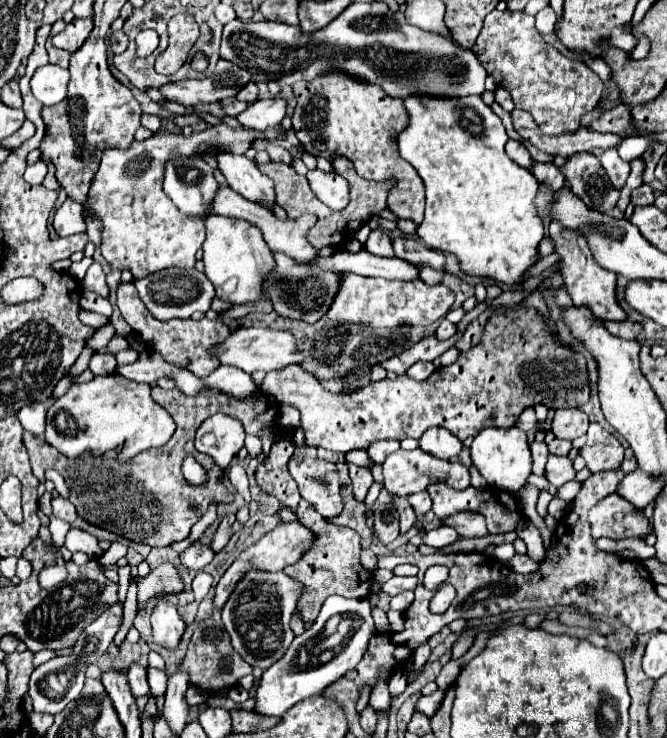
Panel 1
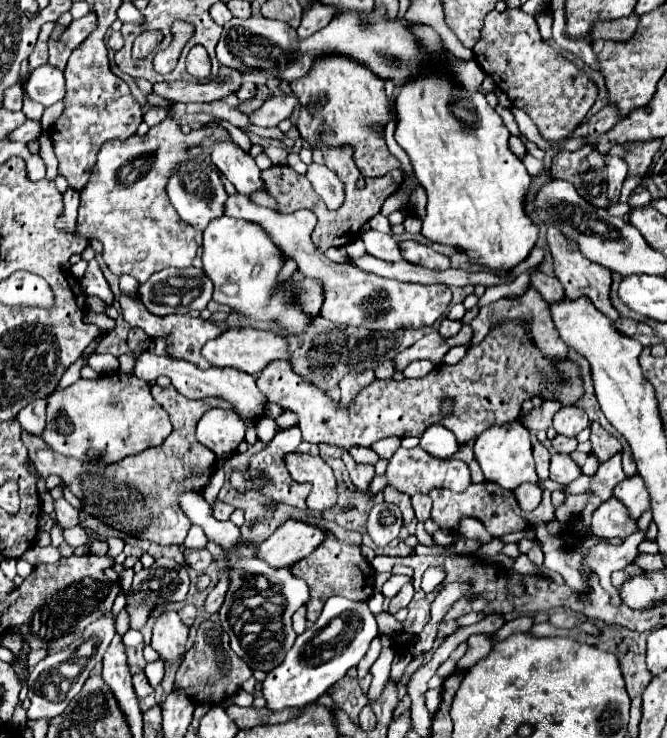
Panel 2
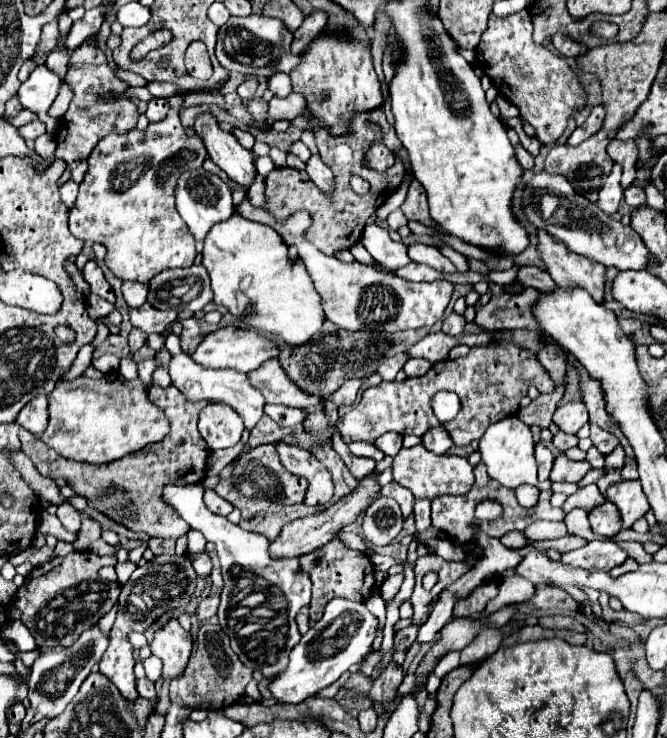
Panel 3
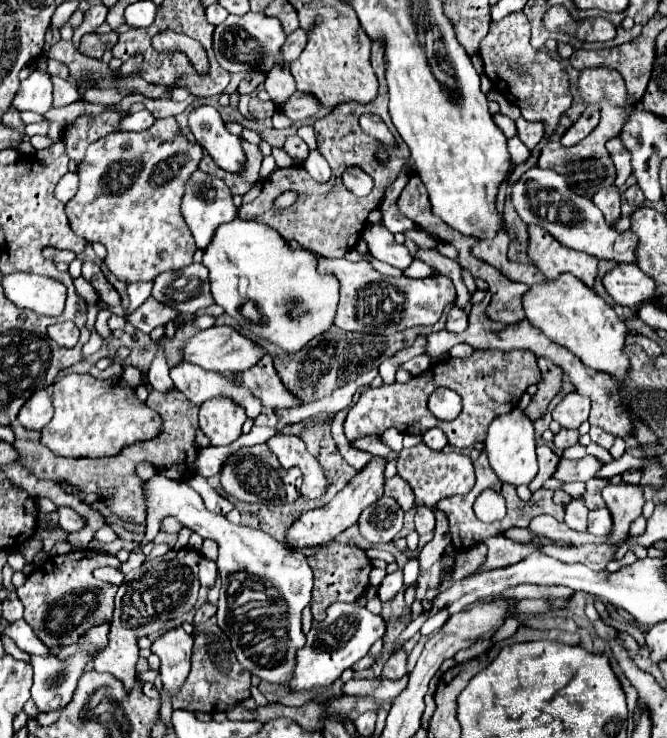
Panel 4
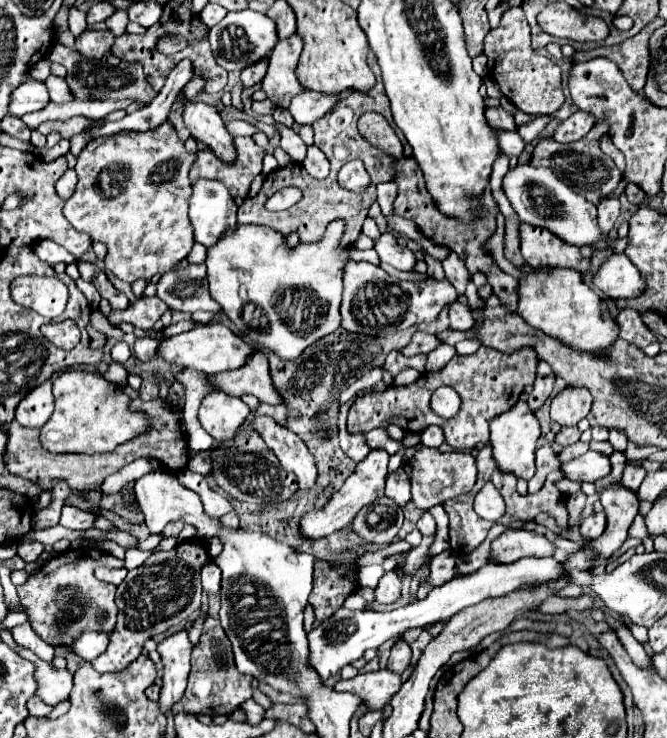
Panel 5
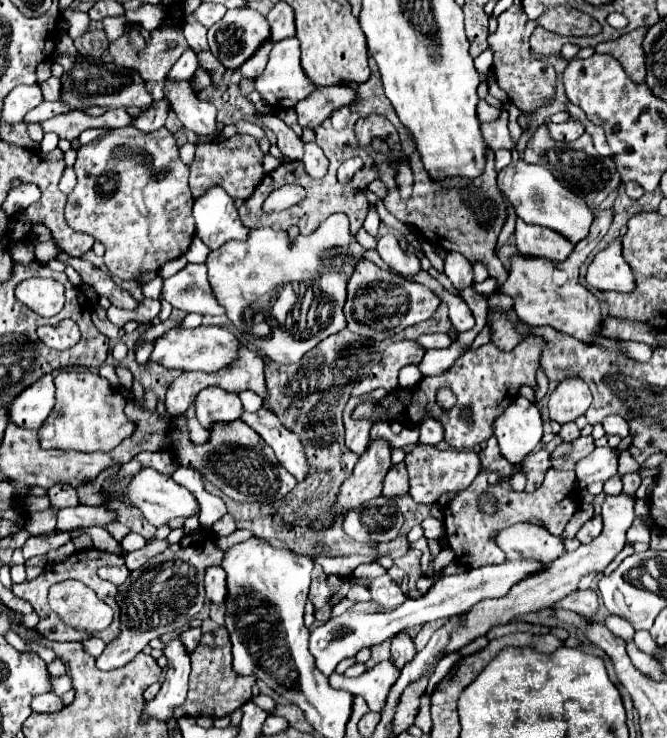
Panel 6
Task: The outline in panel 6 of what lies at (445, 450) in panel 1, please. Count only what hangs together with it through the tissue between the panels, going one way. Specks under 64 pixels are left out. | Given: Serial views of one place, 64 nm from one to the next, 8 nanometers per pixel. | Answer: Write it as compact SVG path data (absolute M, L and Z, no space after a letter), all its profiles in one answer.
M426 416L426 420L420 422L420 442L424 444L438 444L444 438L442 424L434 420L432 416Z

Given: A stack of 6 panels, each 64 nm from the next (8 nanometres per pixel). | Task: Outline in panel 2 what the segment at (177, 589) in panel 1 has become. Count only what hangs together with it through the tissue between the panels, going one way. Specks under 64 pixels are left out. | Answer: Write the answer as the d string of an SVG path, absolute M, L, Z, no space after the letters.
M158 558L150 568L138 570L134 574L134 582L130 586L130 592L126 592L126 612L130 614L130 628L140 630L158 604L176 602L176 600L184 602L188 596L188 590L190 590L188 568L184 564L178 564L176 560Z

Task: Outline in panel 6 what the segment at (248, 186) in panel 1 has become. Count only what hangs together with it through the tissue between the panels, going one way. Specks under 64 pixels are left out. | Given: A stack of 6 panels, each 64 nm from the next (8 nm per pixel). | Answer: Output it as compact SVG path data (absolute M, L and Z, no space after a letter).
M170 78L164 80L164 96L170 100L170 108L176 112L178 120L194 130L198 136L214 136L216 128L216 108L210 102L198 98L192 86L186 80L170 84Z

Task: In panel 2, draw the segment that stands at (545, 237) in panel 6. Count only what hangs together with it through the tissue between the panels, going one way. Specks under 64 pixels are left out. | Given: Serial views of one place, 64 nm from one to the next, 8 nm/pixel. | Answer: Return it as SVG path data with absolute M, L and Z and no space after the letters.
M548 228L548 232L546 232L546 246L548 246L548 252L552 254L552 260L554 260L554 274L556 274L556 278L562 282L564 294L566 294L568 298L588 296L600 312L604 312L604 314L610 316L612 320L618 320L618 312L612 308L612 304L610 304L610 300L608 300L610 282L612 282L610 270L608 270L608 268L602 268L600 264L594 264L594 262L586 260L586 258L578 252L576 244L572 244L558 228Z

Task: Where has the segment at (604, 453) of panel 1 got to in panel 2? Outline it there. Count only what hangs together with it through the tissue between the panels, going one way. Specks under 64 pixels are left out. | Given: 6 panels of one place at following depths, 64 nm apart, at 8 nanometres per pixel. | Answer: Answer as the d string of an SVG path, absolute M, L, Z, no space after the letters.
M592 422L590 428L592 428L592 434L590 434L592 452L598 456L600 462L608 460L610 456L614 456L616 452L622 450L622 444L612 434L608 434L598 422Z

